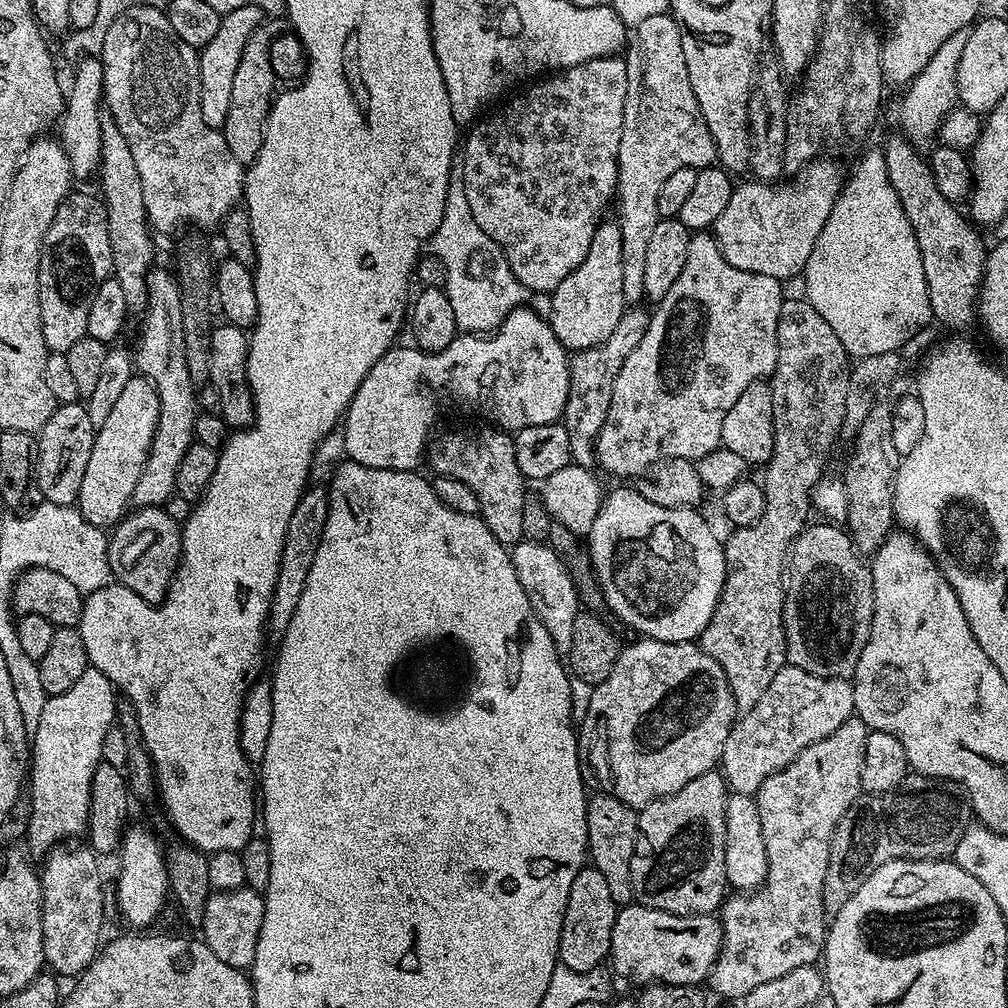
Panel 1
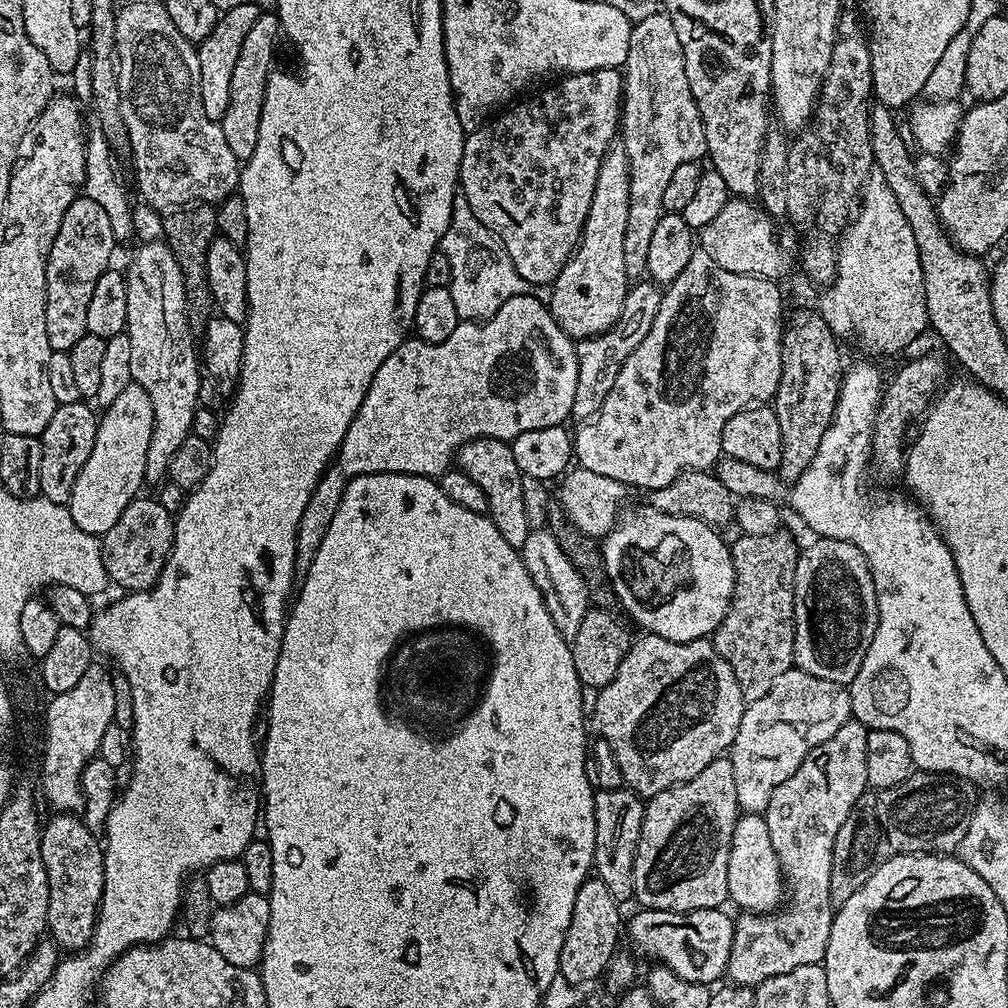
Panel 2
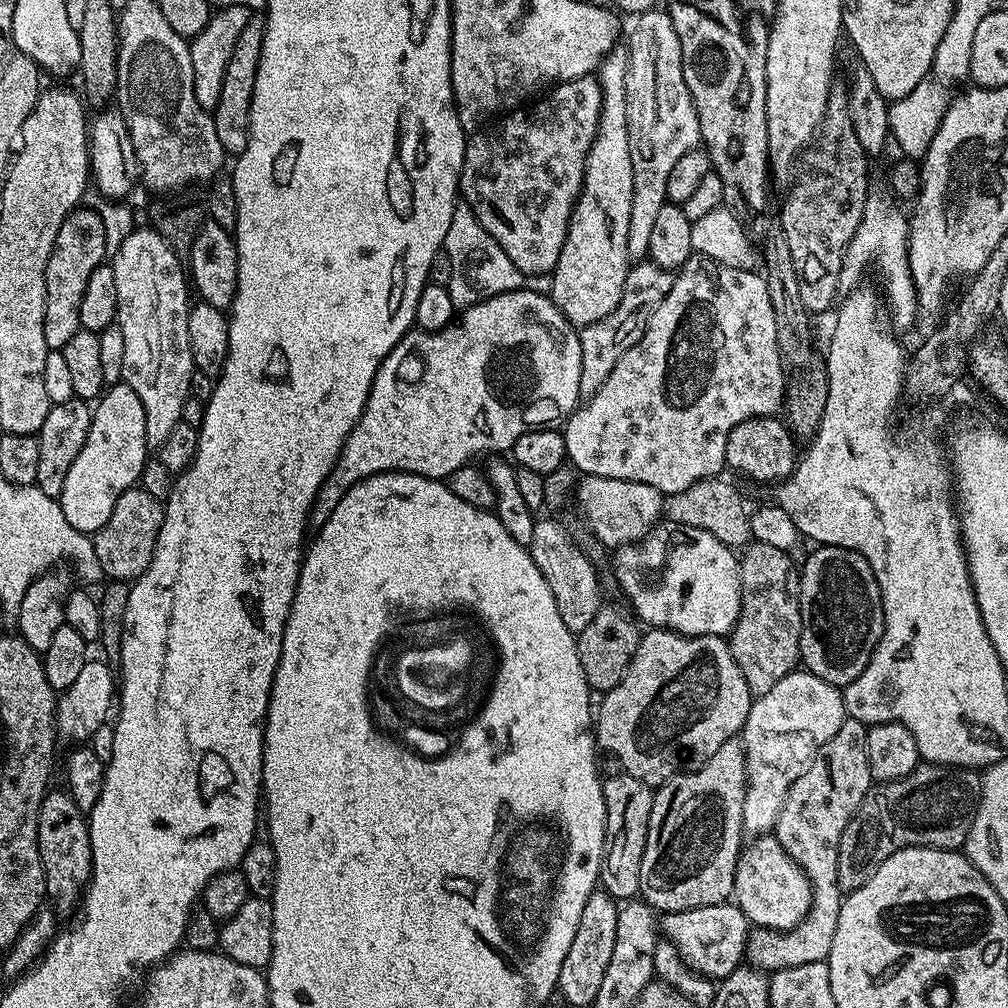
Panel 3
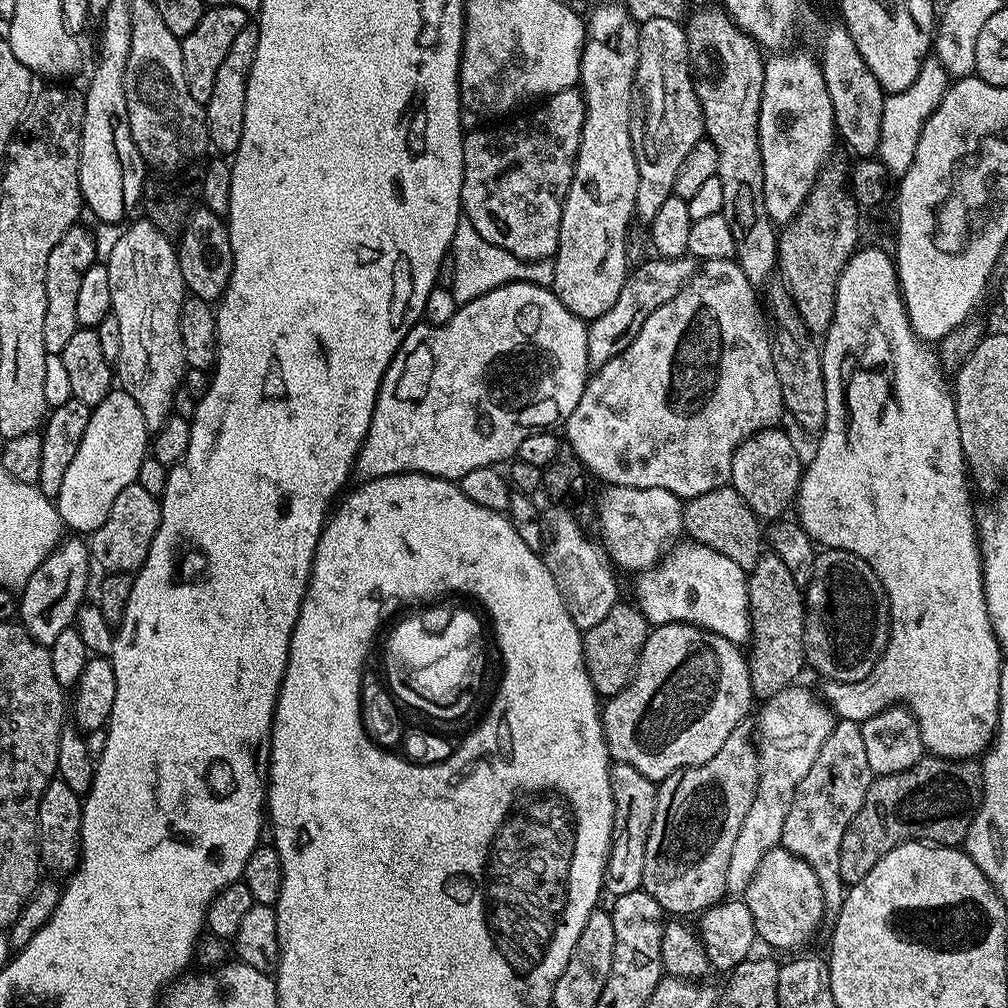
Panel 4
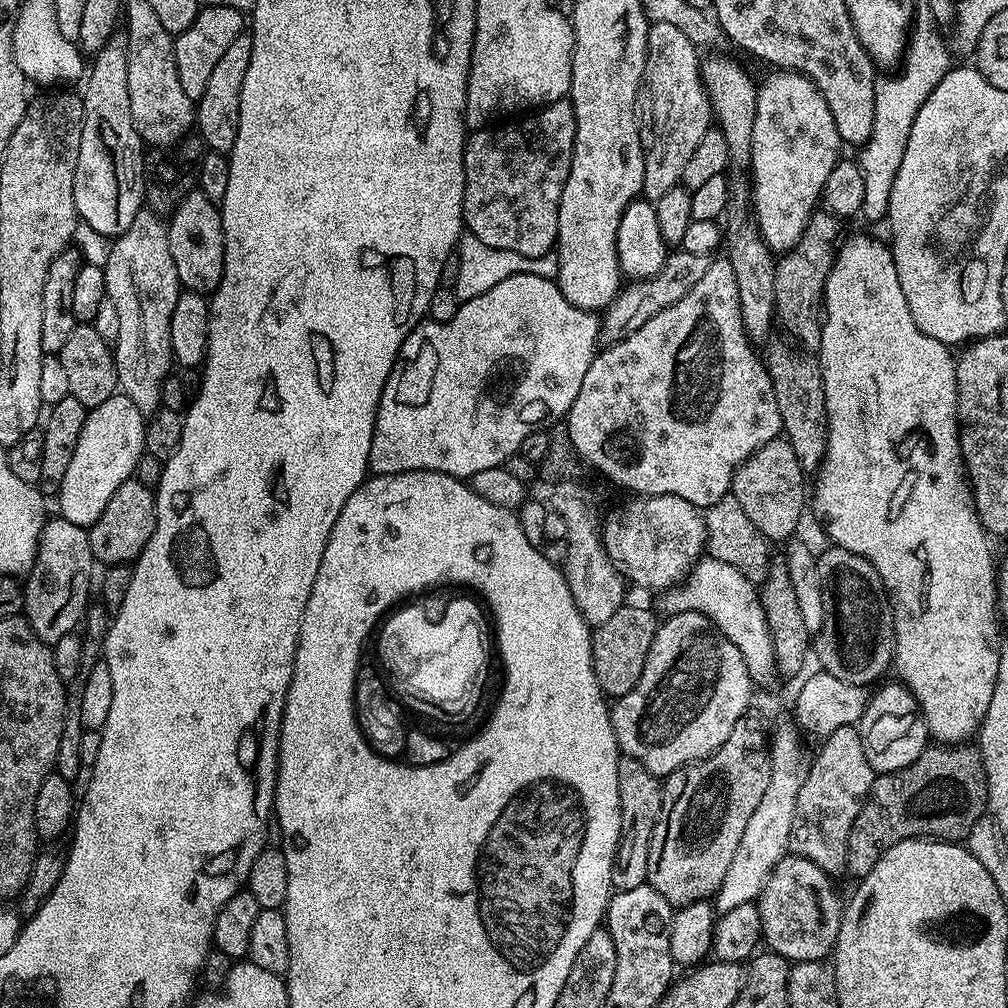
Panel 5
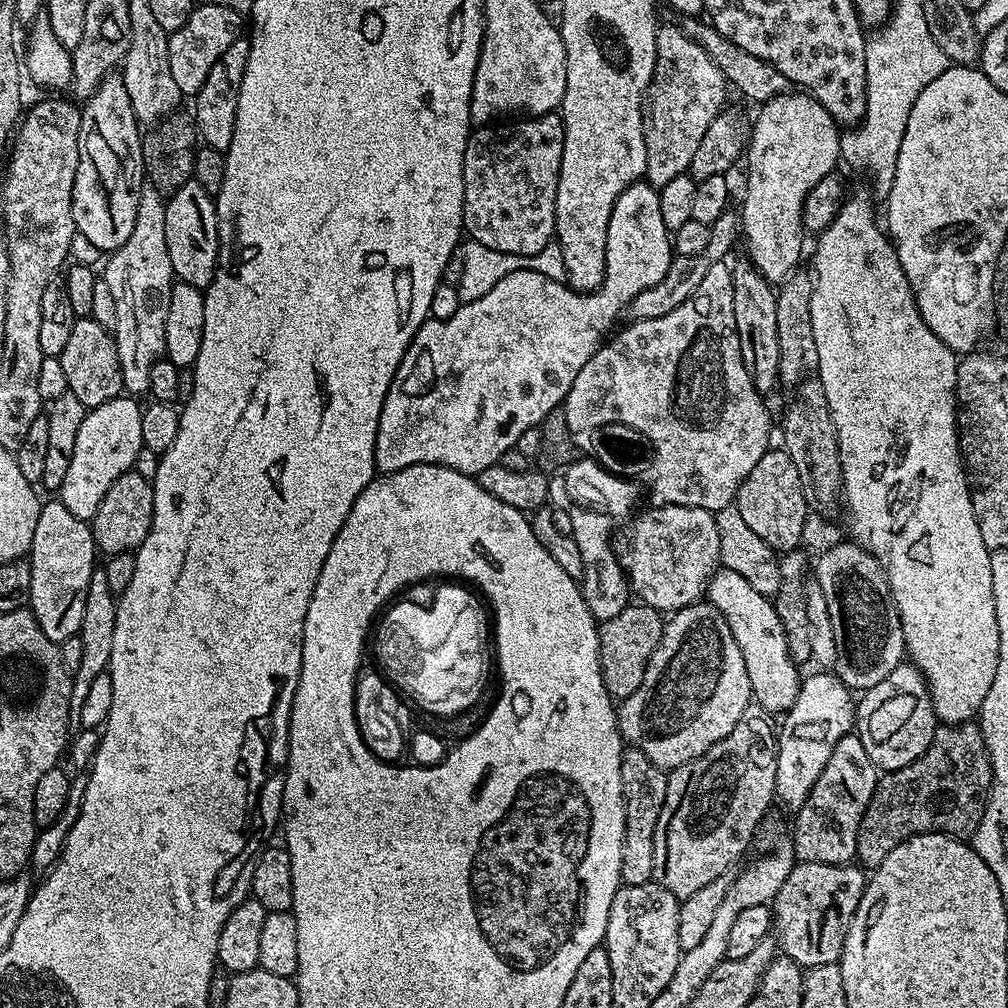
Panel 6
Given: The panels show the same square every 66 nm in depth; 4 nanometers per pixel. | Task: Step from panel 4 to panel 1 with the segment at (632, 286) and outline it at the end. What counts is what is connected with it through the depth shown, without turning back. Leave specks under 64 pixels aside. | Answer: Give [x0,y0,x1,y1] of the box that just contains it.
[562,306,650,465]

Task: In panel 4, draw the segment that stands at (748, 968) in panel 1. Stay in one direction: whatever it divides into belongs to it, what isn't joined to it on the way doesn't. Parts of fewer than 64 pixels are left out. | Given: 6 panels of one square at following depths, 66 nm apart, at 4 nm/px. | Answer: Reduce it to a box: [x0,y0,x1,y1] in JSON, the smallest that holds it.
[780,719,873,918]

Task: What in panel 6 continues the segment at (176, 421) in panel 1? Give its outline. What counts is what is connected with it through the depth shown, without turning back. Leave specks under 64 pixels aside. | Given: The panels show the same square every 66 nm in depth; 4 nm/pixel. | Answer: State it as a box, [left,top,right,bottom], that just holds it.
[102,186,174,394]

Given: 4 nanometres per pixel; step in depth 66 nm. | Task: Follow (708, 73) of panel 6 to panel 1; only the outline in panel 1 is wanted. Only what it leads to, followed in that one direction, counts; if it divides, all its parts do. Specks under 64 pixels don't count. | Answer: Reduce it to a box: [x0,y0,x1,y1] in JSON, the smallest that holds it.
[616,15,717,306]

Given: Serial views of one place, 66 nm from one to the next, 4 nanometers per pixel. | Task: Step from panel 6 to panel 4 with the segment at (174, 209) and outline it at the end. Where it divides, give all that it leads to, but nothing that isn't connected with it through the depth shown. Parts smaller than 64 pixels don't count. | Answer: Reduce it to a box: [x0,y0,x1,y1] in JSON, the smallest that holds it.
[176,206,232,301]

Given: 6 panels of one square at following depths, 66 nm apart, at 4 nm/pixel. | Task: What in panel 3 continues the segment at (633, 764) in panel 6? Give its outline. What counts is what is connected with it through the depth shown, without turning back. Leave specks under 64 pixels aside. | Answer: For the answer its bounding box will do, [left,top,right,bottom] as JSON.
[599,771,653,902]

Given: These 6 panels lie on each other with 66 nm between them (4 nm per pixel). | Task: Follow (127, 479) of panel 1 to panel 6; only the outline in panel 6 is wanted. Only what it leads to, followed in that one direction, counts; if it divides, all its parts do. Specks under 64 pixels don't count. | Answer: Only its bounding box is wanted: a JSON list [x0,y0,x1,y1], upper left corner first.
[58,394,144,521]

